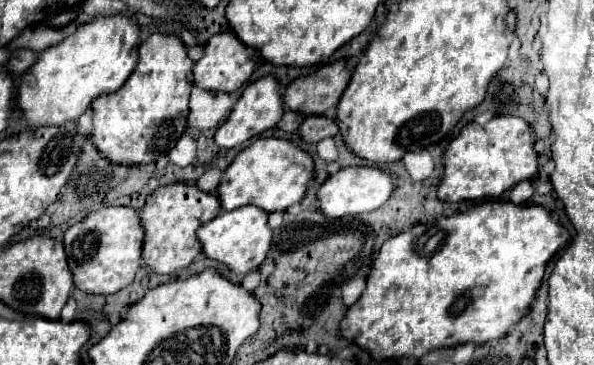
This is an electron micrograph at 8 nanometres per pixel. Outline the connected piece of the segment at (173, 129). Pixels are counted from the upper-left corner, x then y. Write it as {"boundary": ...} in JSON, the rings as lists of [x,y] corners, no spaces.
{"boundary":[[[154,32],[140,44],[140,62],[124,86],[112,94],[102,94],[92,102],[94,108],[94,146],[116,164],[154,164],[164,158],[186,130],[188,98],[194,86],[192,68],[194,60],[188,56],[184,42],[170,32]]]}

